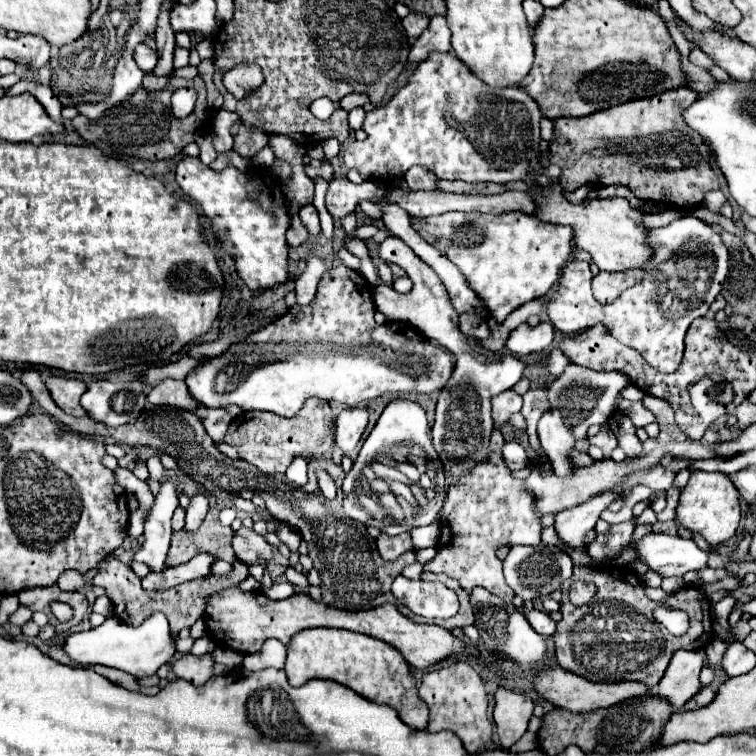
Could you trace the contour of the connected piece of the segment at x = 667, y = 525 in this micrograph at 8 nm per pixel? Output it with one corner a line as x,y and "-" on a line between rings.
674,520
670,522
657,522
652,525
652,530
654,533
664,533
670,534
670,536
676,536
678,534
678,524

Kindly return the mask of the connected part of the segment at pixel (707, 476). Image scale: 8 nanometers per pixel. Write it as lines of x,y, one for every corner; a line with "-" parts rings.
692,470
692,476
690,476
686,488
680,492
676,516
678,516
680,526
684,526
686,530
690,530
694,534
700,534
708,544
720,546
736,534
736,528
740,522
738,490
734,490
734,484
730,482
730,478
726,474

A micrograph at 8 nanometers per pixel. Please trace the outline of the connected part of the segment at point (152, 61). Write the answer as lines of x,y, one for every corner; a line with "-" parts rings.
138,44
138,46
134,48
134,60
138,62
138,66
140,66
144,72
152,72
154,66
156,66
156,62
158,62
158,54
156,54
156,50
152,50
150,46

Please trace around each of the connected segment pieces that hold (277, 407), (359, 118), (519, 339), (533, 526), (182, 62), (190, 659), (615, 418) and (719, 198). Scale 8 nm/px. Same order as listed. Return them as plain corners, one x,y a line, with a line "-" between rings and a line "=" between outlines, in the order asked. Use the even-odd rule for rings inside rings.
336,266
322,274
316,298
308,306
292,306
284,316
272,320
258,332
236,342
218,358
202,362
186,376
186,384
190,388
190,394
208,408
238,404
244,410
264,410
292,418
310,396
356,406
360,402
374,400
384,392
430,394
442,390
454,370
454,364
450,360
450,354
442,346
434,346
404,322
388,322
378,326
372,312
370,284
358,272
346,266
-
244,342
270,342
270,362
264,362
262,366
250,366
246,360
248,344
=
352,108
350,112
348,112
348,122
350,122
350,128
352,130
358,130
360,126
362,126
362,122
364,122
364,108
=
540,322
538,326
520,324
508,338
506,348
512,354
528,356
532,352
544,352
552,346
554,340
554,326
550,322
=
494,430
490,436
490,450
486,462
478,464
474,470
468,470
456,484
448,488
448,496
440,514
440,540
438,554
434,560
424,564
424,570
446,574
462,584
466,592
472,592
474,586
484,586
488,592
502,598
506,604
514,598
502,576
502,562
496,556
496,550
502,544
538,544
540,542
540,516
534,512
534,498
522,490
524,482
510,476
502,460
504,438
500,430
=
176,46
174,50
173,68
180,69
189,65
190,51
186,48
=
184,654
176,662
172,662
172,672
174,672
174,678
184,678
194,686
202,686
212,676
212,664
214,662
210,654
206,656
=
620,410
614,411
607,420
607,425
618,436
618,442
626,456
638,456
642,450
642,442
636,436
636,426
632,420
=
716,190
716,192
710,192
710,194
706,194
706,198
704,198
704,206
708,208
708,210
712,210
712,212
720,212
720,206
726,202
726,196
720,192
720,190

